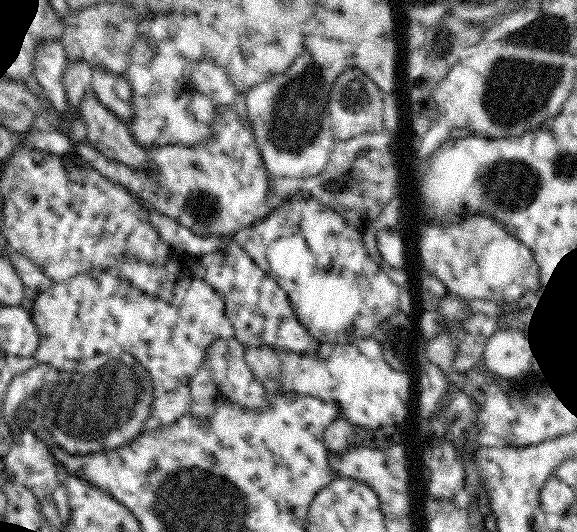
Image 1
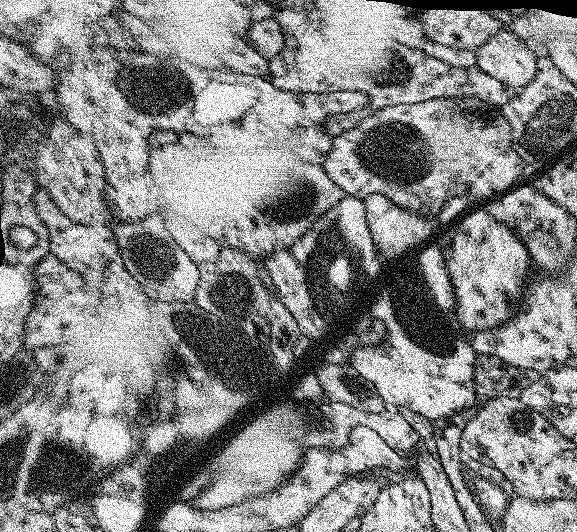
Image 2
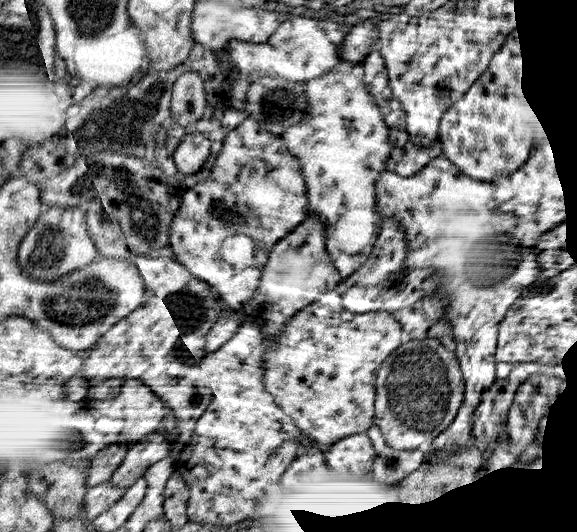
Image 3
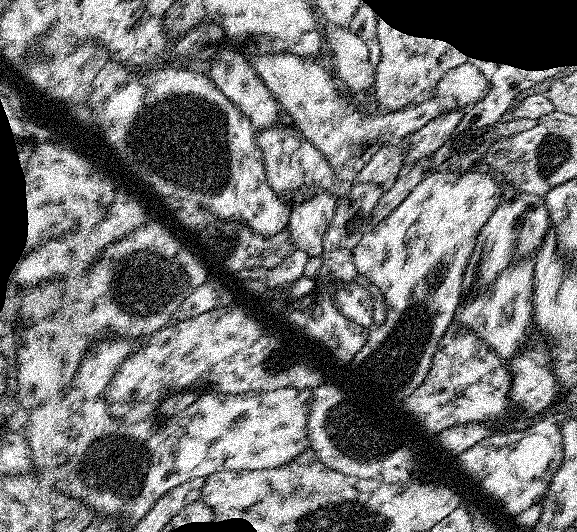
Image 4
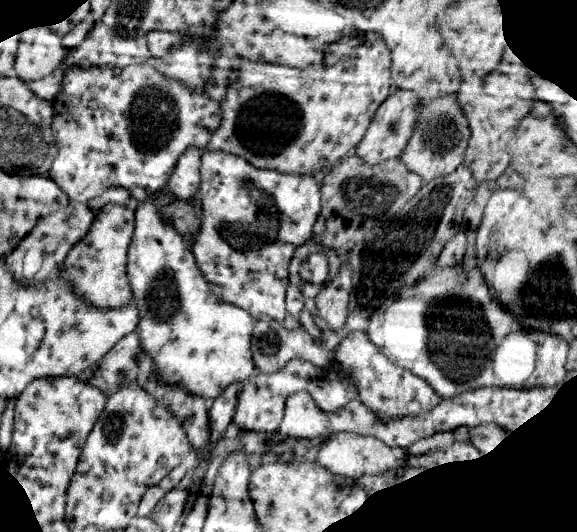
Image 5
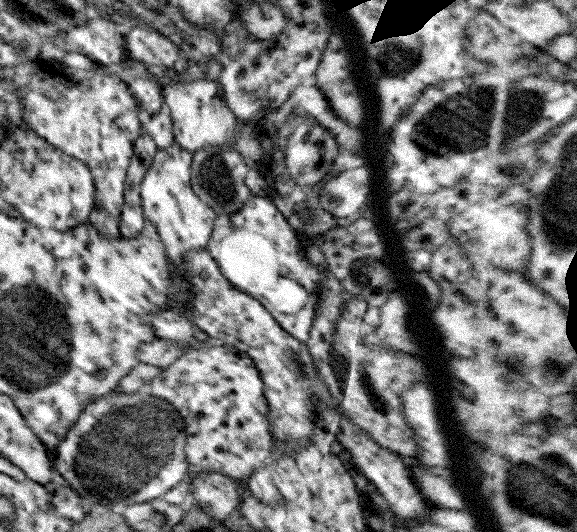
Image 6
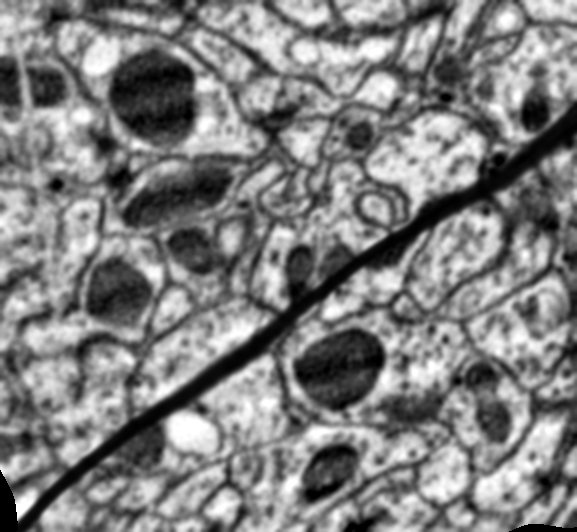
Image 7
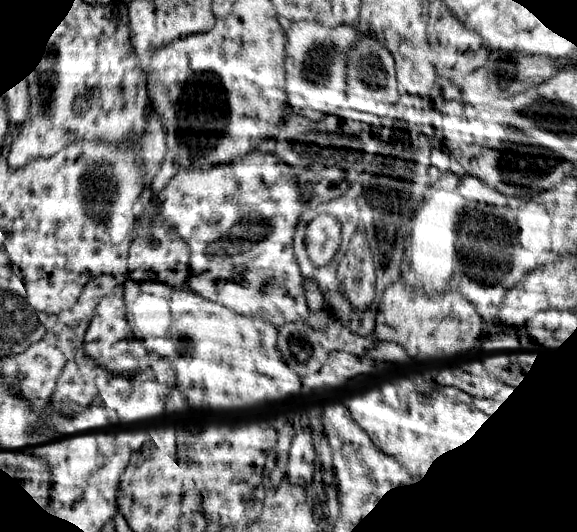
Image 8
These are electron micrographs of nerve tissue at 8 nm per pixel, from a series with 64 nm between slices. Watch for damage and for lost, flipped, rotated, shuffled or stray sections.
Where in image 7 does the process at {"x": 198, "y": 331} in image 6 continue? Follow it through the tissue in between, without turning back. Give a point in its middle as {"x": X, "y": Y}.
{"x": 471, "y": 233}

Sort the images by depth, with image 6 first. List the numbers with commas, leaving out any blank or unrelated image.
6, 1, 3, 8, 5, 2, 7, 4

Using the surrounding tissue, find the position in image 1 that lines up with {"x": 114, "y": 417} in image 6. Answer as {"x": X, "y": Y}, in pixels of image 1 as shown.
{"x": 130, "y": 412}

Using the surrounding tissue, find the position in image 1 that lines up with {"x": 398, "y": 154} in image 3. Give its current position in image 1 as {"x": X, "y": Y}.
{"x": 346, "y": 435}

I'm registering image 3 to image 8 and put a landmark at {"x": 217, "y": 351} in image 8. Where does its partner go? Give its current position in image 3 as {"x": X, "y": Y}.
{"x": 346, "y": 154}

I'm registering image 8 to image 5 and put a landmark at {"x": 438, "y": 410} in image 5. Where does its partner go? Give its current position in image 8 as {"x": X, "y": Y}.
{"x": 485, "y": 323}

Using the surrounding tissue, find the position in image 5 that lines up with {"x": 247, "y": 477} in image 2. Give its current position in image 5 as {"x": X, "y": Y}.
{"x": 409, "y": 390}

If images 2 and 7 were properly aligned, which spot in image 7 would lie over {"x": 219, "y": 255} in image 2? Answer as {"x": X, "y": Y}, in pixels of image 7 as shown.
{"x": 196, "y": 293}

